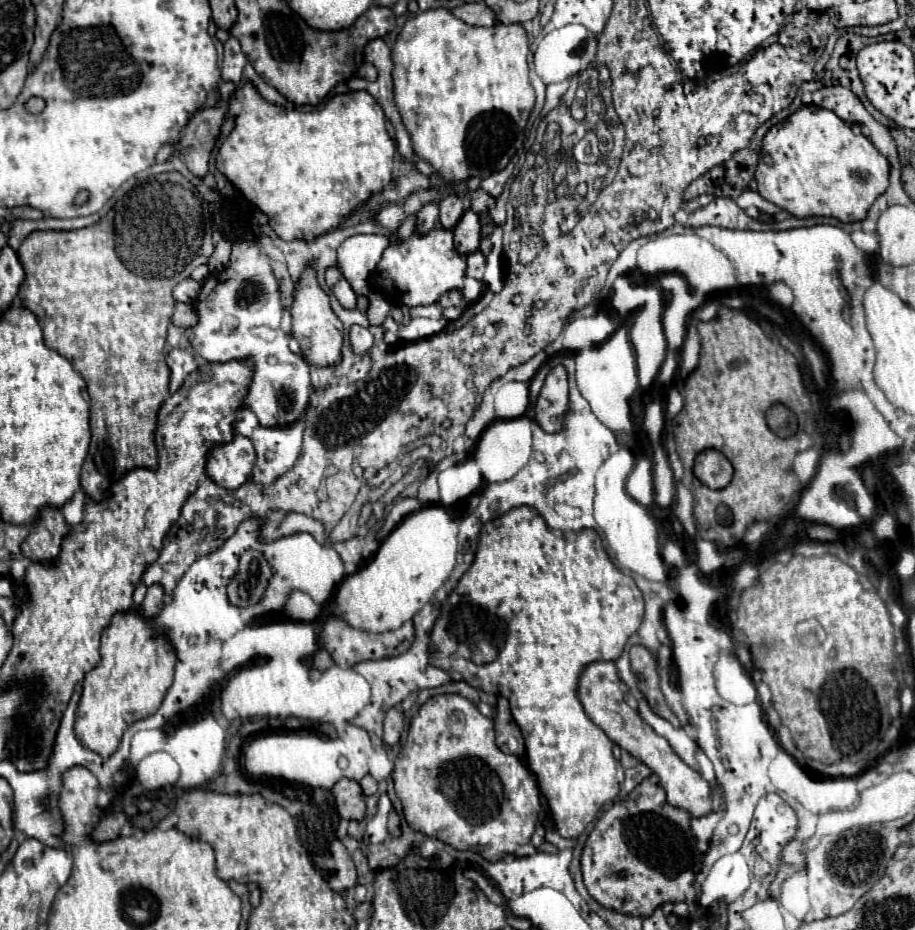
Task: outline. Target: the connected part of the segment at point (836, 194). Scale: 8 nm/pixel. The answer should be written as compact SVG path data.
M814 104L768 130L754 174L760 196L796 218L832 216L840 222L864 220L872 202L888 188L888 176L888 158L864 134L854 134L850 124Z

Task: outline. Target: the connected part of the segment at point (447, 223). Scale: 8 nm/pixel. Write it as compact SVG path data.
M450 194L438 206L440 206L440 224L444 228L454 228L464 212L464 198L460 198L458 194Z

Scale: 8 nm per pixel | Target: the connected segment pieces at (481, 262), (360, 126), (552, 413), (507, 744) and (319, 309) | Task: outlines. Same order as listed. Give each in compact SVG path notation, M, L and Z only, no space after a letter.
M476 250L476 252L468 254L466 258L468 258L468 270L466 270L466 276L482 280L484 270L486 270L486 258L484 258L484 254L482 254L480 250Z
M244 84L230 100L230 116L236 116L236 126L222 144L216 156L216 166L246 200L270 218L270 226L282 240L312 240L330 232L344 216L354 212L360 202L368 200L390 182L396 146L386 132L382 108L368 92L338 94L318 110L298 112L266 102L252 84Z
M556 366L546 376L536 402L536 422L544 432L558 432L562 428L562 418L568 410L568 380L566 368Z
M498 696L498 704L496 704L498 716L494 720L496 726L496 744L502 752L506 754L516 754L516 756L524 756L526 748L524 748L524 736L520 732L520 728L516 726L508 700L504 696Z
M306 266L306 270L302 272L302 276L300 276L298 284L296 284L292 306L290 306L292 336L312 340L312 348L310 348L310 354L308 354L308 360L312 364L316 364L316 366L334 366L334 364L340 362L340 346L342 346L344 328L342 328L342 322L338 320L338 316L332 312L330 298L320 288L316 276L318 274L316 274L314 266Z

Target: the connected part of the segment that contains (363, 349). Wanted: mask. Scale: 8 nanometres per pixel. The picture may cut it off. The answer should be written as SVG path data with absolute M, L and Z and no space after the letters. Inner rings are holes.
M362 326L350 328L350 346L352 346L354 354L358 354L358 356L366 354L372 348L372 344L374 344L374 338L368 332L368 328L362 328Z

